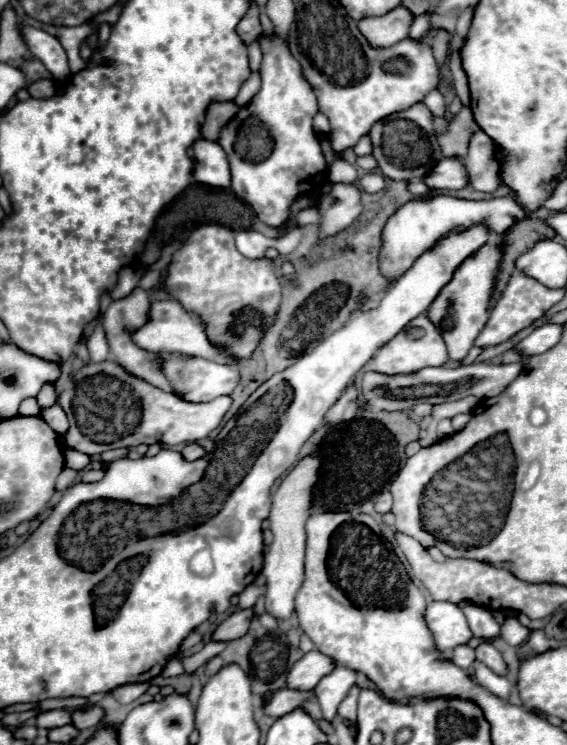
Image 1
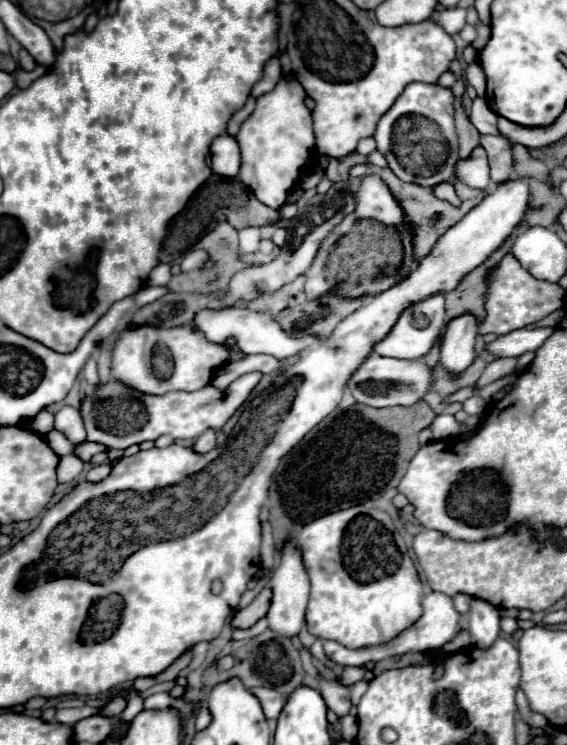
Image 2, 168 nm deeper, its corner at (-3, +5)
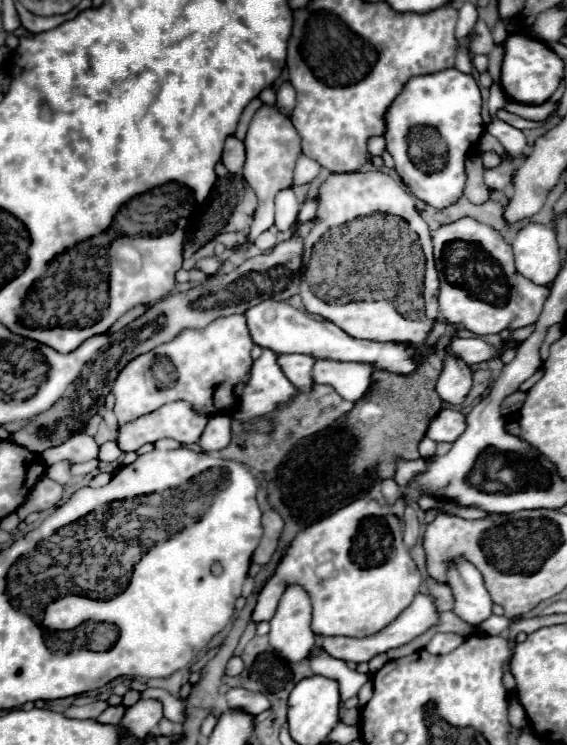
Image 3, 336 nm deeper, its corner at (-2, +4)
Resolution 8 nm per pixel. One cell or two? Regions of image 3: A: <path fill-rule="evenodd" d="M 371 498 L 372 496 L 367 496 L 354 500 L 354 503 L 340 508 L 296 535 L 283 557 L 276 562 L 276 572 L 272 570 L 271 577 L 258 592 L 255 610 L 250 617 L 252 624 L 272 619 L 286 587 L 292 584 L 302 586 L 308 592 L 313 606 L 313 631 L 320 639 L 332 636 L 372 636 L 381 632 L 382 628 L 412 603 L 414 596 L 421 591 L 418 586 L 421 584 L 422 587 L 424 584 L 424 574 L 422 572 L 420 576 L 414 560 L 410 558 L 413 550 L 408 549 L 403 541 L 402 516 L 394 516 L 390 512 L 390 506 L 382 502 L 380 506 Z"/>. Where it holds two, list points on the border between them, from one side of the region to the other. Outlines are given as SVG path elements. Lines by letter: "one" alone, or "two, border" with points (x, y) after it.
A: one

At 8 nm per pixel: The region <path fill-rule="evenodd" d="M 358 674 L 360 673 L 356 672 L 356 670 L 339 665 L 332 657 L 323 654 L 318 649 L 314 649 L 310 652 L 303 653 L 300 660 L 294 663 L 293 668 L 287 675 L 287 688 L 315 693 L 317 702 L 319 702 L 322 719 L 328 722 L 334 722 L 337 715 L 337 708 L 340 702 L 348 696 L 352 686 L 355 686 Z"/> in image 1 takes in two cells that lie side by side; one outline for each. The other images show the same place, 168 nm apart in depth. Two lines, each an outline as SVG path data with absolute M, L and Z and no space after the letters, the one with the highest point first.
M318 649L303 653L287 675L287 688L313 692L320 680L331 675L336 667L339 663Z
M339 665L335 671L331 672L331 675L324 676L323 680L320 680L313 693L317 696L322 719L334 722L337 708L340 702L348 696L352 686L355 686L358 674L360 673L352 668Z

